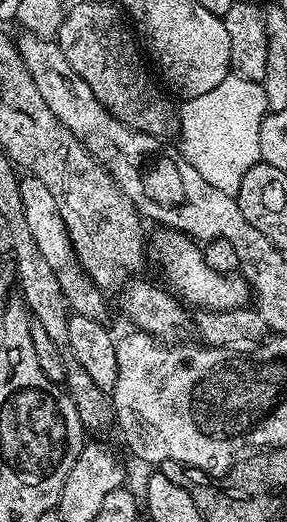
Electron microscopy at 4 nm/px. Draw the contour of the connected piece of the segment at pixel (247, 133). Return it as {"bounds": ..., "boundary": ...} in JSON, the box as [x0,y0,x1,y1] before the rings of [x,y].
{"bounds":[178,73,269,196],"boundary":[[[230,73],[218,86],[210,89],[210,93],[202,93],[193,99],[185,98],[183,103],[178,111],[178,139],[184,142],[183,158],[190,161],[190,165],[194,165],[194,169],[198,169],[198,173],[202,173],[206,181],[210,181],[210,185],[222,189],[222,193],[235,196],[242,185],[246,169],[261,162],[262,121],[269,114],[263,82]]]}

